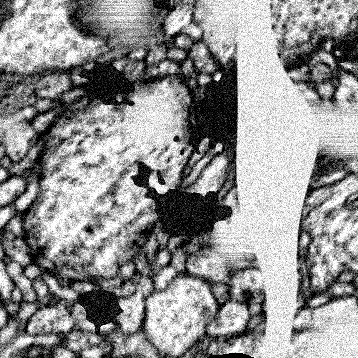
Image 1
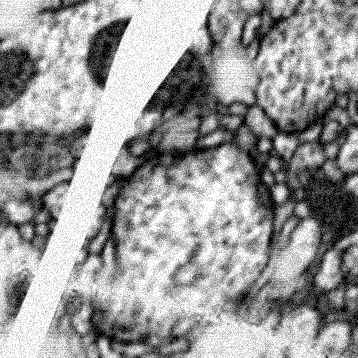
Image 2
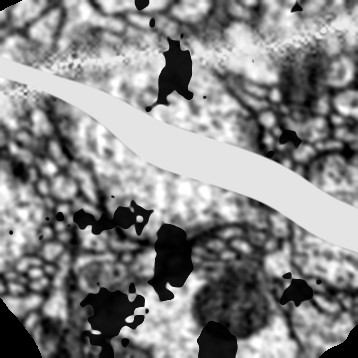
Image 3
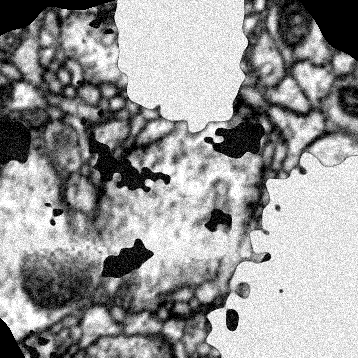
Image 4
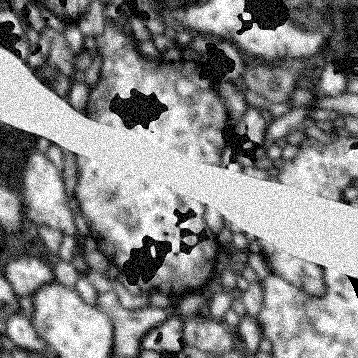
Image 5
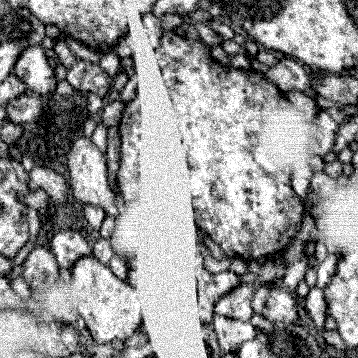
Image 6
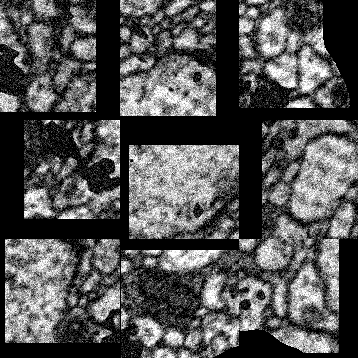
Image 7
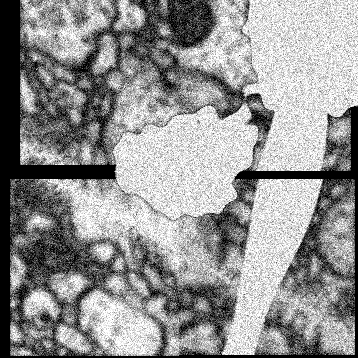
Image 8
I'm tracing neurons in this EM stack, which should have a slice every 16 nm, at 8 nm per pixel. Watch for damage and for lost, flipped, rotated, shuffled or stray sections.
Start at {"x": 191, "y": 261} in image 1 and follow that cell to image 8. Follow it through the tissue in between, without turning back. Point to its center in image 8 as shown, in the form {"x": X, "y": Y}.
{"x": 69, "y": 285}

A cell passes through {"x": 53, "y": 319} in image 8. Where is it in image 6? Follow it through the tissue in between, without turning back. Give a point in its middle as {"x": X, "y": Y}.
{"x": 40, "y": 269}

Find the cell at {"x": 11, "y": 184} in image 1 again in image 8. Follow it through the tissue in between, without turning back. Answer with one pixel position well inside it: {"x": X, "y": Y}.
{"x": 243, "y": 214}

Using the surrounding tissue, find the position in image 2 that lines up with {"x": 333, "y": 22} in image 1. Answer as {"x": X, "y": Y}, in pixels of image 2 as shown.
{"x": 347, "y": 76}

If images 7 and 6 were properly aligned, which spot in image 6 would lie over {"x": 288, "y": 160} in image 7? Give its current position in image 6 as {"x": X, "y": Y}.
{"x": 128, "y": 269}

